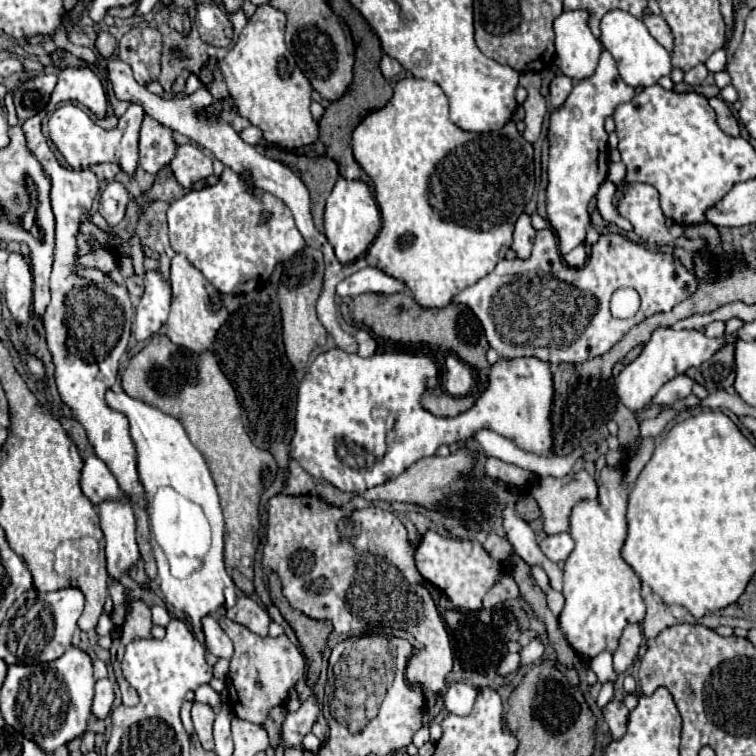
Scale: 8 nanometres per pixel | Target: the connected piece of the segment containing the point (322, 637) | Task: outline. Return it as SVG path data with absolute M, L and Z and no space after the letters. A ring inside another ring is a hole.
M272 573L268 577L268 591L270 591L272 603L280 609L282 617L290 623L290 627L294 629L294 633L300 641L300 647L308 659L308 685L314 687L314 683L318 681L318 675L320 675L322 651L326 649L328 635L332 633L330 621L316 621L316 619L302 615L300 611L294 611L290 607L290 603L286 601L286 597L282 595L280 579L276 573Z

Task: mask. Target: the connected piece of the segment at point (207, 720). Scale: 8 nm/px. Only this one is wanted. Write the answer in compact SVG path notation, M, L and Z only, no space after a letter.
M194 703L192 709L192 721L194 721L194 731L206 751L214 749L214 739L212 739L212 723L214 723L214 711L208 705Z

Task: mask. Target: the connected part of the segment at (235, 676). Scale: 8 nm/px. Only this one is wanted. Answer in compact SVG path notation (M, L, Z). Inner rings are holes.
M220 617L220 627L234 643L234 655L230 659L230 673L228 673L228 695L230 707L236 717L262 725L268 711L276 705L286 705L288 691L296 685L296 681L304 675L304 657L290 643L286 635L280 637L258 637L246 627L238 627L238 623L230 623L230 619Z

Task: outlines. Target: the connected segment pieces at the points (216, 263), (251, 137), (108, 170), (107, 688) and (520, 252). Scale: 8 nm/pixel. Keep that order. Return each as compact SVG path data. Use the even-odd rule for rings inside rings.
M228 167L214 187L190 191L182 199L176 199L168 209L168 227L172 249L186 255L212 287L232 295L254 291L268 281L276 263L286 261L304 247L290 209L266 191L258 195L246 191L240 177ZM262 211L272 213L270 223L258 223Z
M248 127L248 129L244 129L240 133L240 137L242 137L244 143L248 143L248 145L254 147L254 145L258 145L262 141L262 131L258 127Z
M96 165L92 167L92 171L98 175L100 181L108 181L108 179L114 179L114 175L118 173L118 167L116 165Z
M108 679L96 681L96 693L94 693L94 703L92 703L92 715L96 719L106 719L112 711L114 705L114 687Z
M522 213L522 217L516 223L514 229L514 241L512 241L512 251L516 253L518 259L528 259L532 245L534 245L534 227L530 223L530 217L526 213Z

